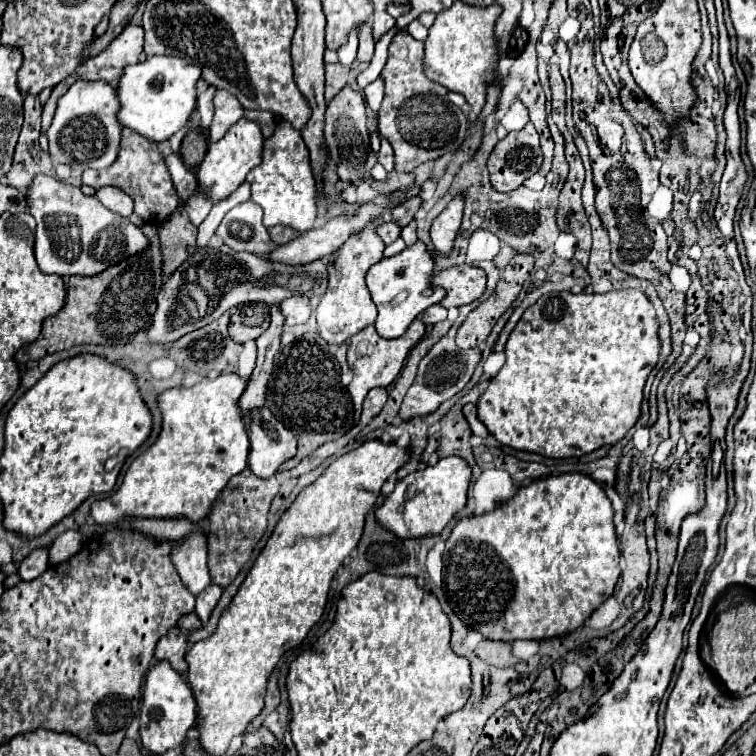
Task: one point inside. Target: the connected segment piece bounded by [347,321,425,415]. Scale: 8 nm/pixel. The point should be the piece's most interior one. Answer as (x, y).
(375, 362)

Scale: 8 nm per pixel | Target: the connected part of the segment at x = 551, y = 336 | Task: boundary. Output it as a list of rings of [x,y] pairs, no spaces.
[[[625,289],[625,291],[613,291],[613,293],[603,293],[603,295],[595,295],[595,293],[569,293],[569,291],[561,291],[561,293],[549,293],[539,297],[519,319],[517,327],[513,329],[513,333],[509,335],[509,341],[505,345],[505,365],[501,367],[501,371],[491,379],[489,387],[485,389],[485,393],[479,397],[477,401],[477,417],[485,423],[485,427],[489,429],[489,433],[503,445],[509,445],[513,449],[523,449],[523,451],[533,451],[533,453],[541,453],[545,457],[553,457],[553,459],[561,459],[561,457],[581,457],[587,455],[595,449],[599,449],[601,445],[615,445],[639,419],[641,413],[641,401],[643,401],[643,385],[651,373],[651,369],[657,365],[657,357],[659,357],[659,321],[653,313],[653,305],[649,305],[649,299],[635,289]]]

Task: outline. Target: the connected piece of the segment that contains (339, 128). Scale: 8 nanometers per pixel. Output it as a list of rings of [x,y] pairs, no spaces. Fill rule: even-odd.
[[[345,87],[341,89],[341,93],[337,93],[337,97],[333,97],[333,101],[329,101],[327,113],[325,113],[323,135],[325,135],[327,147],[331,149],[333,161],[337,161],[337,173],[343,185],[357,183],[361,179],[371,179],[369,171],[377,159],[371,151],[369,133],[365,127],[365,101],[361,93],[353,91],[351,87]]]

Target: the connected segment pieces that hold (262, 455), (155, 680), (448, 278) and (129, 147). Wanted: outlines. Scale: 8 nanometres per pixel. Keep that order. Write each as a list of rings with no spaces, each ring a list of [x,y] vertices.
[[[267,407],[249,413],[249,469],[257,477],[273,477],[277,467],[297,451],[295,437]]]
[[[159,661],[145,675],[143,695],[141,695],[141,743],[153,755],[163,755],[167,749],[181,747],[187,731],[195,725],[197,705],[189,685],[181,679],[181,675],[169,665],[169,661]]]
[[[455,265],[445,271],[439,271],[431,277],[431,285],[445,289],[443,307],[461,307],[473,303],[485,293],[485,271],[475,265]]]
[[[131,129],[121,131],[121,147],[119,147],[117,161],[101,171],[95,171],[95,169],[83,171],[83,183],[93,189],[101,189],[101,185],[115,185],[115,187],[123,189],[129,197],[133,197],[135,213],[145,223],[151,223],[151,225],[163,225],[167,221],[167,217],[181,203],[179,195],[171,183],[171,175],[167,171],[167,165],[165,165],[165,161],[161,161],[161,153],[157,149],[157,143],[133,133]]]

